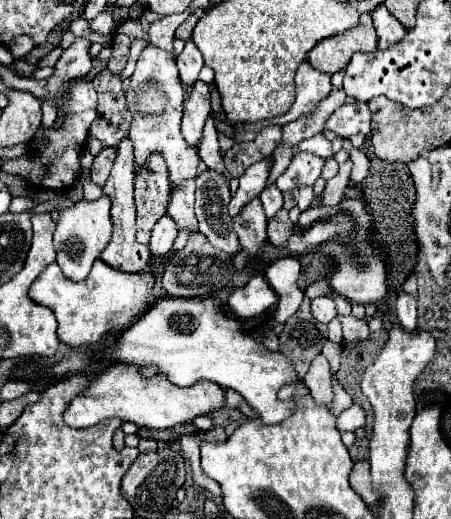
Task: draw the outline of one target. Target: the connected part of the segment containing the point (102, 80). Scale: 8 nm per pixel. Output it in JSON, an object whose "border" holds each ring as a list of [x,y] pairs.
{"border":[[[102,70],[92,80],[98,92],[98,114],[90,124],[90,134],[98,138],[108,148],[118,148],[118,144],[128,136],[132,114],[126,108],[126,96],[122,90],[122,76]]]}

